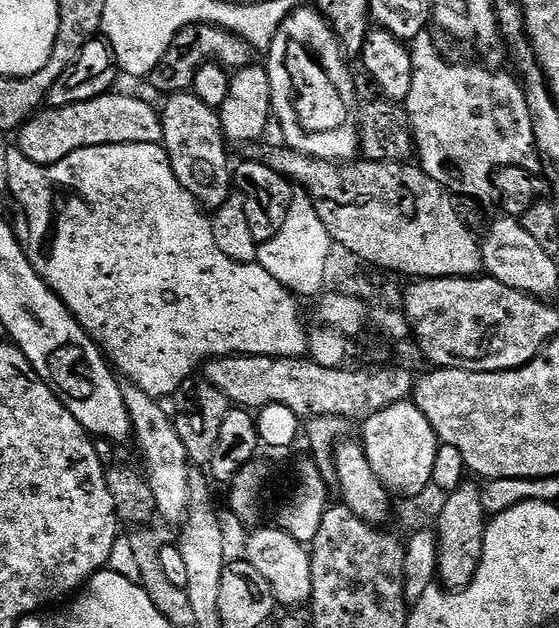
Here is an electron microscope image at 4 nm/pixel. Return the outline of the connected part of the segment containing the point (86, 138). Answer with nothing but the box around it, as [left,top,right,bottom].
[16,92,163,166]

